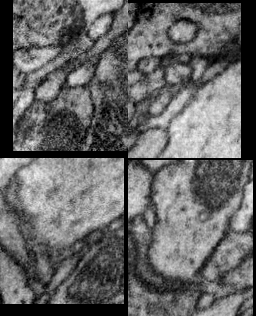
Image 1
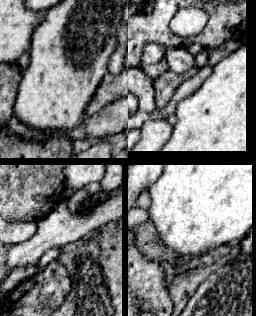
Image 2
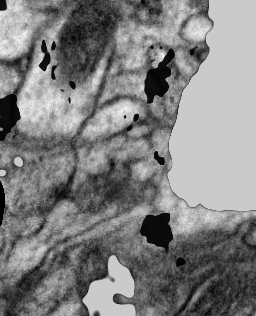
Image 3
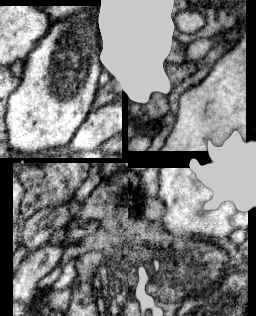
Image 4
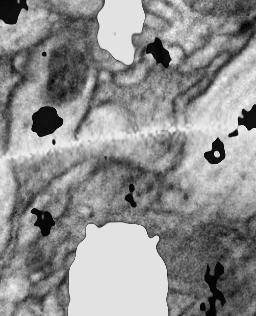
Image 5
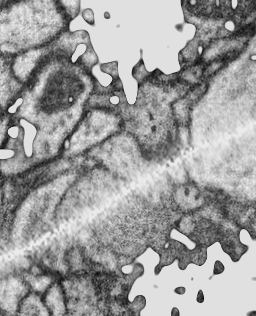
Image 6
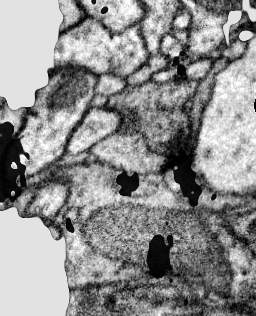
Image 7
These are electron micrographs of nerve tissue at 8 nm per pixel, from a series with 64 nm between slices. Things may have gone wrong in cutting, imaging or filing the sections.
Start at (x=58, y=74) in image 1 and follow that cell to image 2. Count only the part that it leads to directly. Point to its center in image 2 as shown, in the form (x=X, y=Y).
(x=17, y=276)

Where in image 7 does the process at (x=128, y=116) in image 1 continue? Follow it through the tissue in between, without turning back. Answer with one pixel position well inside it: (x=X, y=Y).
(x=99, y=123)

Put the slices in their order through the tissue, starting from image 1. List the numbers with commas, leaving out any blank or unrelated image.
1, 2, 3, 4, 5, 6, 7

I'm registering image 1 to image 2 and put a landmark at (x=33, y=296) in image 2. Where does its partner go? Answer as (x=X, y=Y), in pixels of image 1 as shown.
(x=52, y=123)

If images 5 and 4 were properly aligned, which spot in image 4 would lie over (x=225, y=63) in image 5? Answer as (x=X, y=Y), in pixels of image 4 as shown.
(x=220, y=55)

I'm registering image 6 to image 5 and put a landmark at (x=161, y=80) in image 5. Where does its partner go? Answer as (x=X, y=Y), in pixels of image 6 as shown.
(x=159, y=83)

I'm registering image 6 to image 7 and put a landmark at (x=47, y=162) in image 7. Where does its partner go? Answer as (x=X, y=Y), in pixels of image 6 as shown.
(x=39, y=167)

